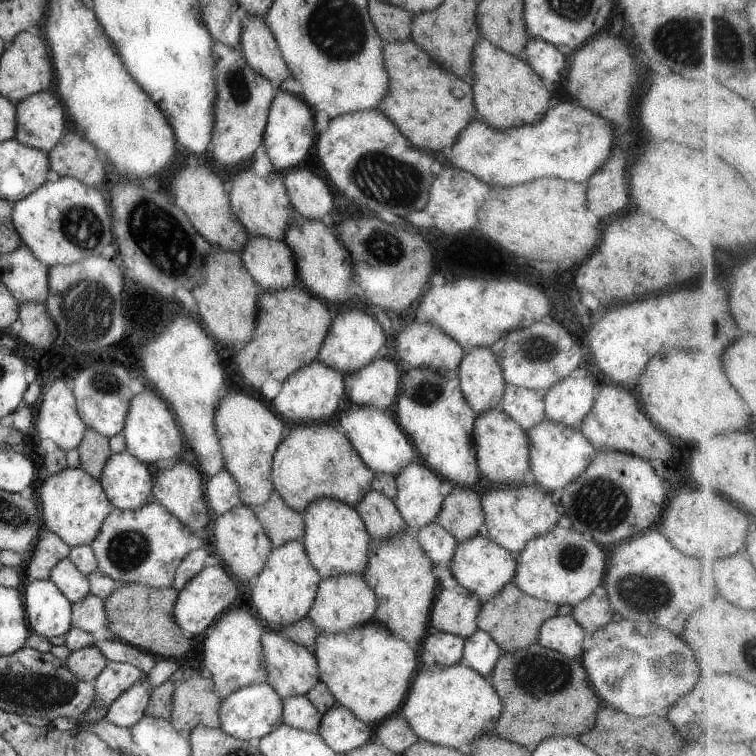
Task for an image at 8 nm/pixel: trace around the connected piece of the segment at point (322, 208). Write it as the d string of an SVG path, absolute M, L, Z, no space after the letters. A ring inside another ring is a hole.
M304 165L286 170L280 175L290 202L299 216L330 220L330 214L334 212L334 202L322 178L304 168Z

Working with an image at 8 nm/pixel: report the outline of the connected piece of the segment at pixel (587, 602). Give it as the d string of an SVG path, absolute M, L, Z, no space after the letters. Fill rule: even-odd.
M590 595L574 605L571 615L586 633L593 634L598 628L604 628L612 621L615 611L607 597Z

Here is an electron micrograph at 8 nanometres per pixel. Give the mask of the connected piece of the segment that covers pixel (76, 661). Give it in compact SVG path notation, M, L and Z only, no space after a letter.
M96 647L81 648L71 651L65 664L68 665L70 672L81 681L94 681L95 678L104 670L108 659Z

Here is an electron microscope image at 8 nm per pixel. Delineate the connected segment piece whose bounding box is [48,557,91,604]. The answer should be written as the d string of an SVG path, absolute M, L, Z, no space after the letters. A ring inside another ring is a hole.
M68 557L53 566L48 579L72 604L91 594L88 576L78 570Z

